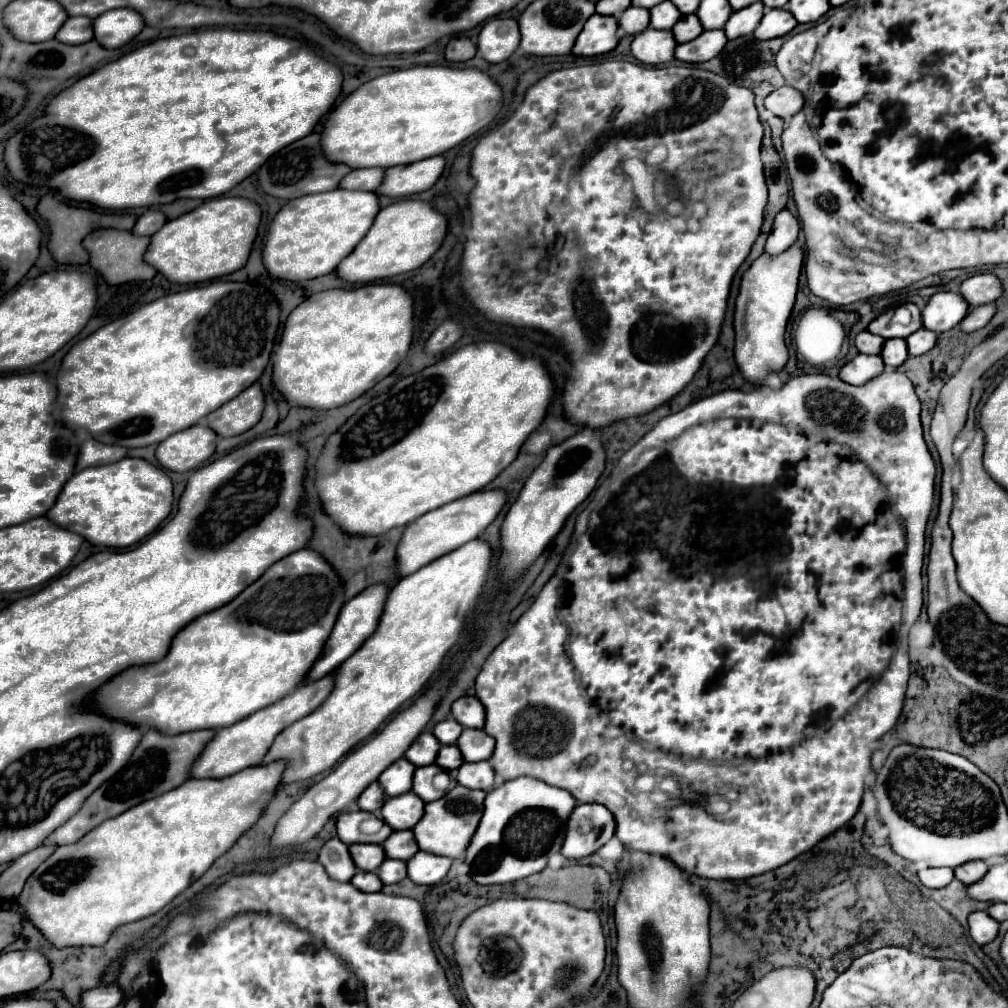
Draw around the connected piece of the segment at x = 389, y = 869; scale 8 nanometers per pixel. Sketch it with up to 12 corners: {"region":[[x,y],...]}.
{"region":[[384,859],[378,867],[382,883],[398,883],[408,877],[406,863]]}

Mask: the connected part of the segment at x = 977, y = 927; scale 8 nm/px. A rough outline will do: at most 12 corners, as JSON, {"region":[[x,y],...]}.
{"region":[[986,911],[970,913],[970,937],[986,945],[998,935],[998,921]]}

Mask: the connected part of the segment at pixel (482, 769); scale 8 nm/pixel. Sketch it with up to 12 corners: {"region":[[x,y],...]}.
{"region":[[490,761],[464,763],[456,781],[468,789],[490,791],[494,769]]}

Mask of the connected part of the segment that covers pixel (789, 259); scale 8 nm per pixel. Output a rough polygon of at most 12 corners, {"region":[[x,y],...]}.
{"region":[[804,251],[760,255],[734,311],[736,365],[762,383],[788,361]]}

